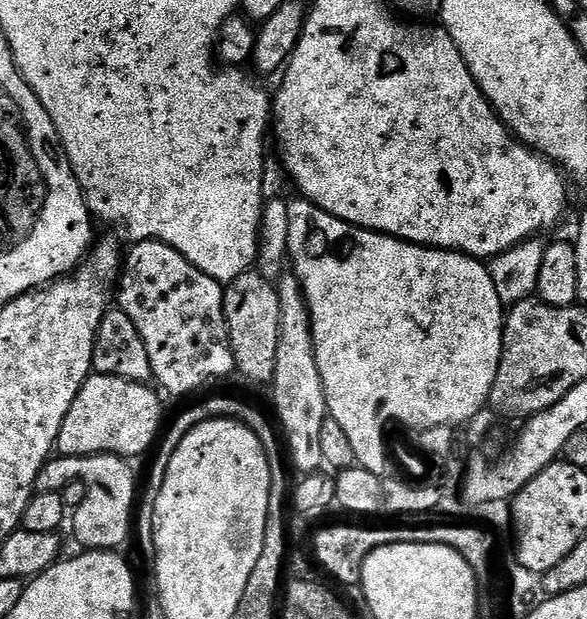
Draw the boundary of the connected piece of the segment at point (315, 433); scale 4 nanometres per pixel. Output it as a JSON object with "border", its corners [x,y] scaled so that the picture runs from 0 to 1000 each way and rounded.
{"border":[[[484,444],[470,460],[470,468],[480,496],[480,522],[474,548],[474,586],[467,612],[460,619],[463,654],[470,659],[467,674],[480,701],[496,756],[499,751],[511,767],[543,764],[554,756],[545,725],[545,693],[559,674],[559,653],[549,625],[549,606],[542,606],[532,553],[532,517],[525,507],[525,491],[518,486],[518,473],[511,468],[511,452],[501,444]]]}

